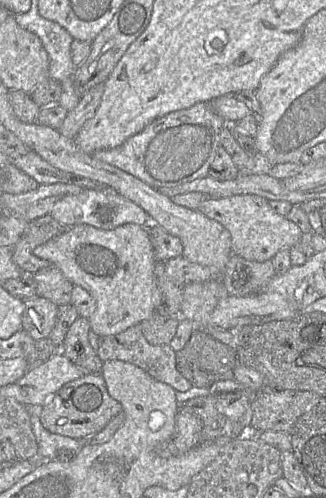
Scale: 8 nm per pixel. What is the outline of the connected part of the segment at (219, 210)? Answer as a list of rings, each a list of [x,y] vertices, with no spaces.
[[[237,194],[229,197],[207,197],[198,211],[221,223],[231,234],[234,254],[251,261],[271,260],[282,249],[291,249],[305,234],[286,216],[276,213],[268,200],[255,194]]]

